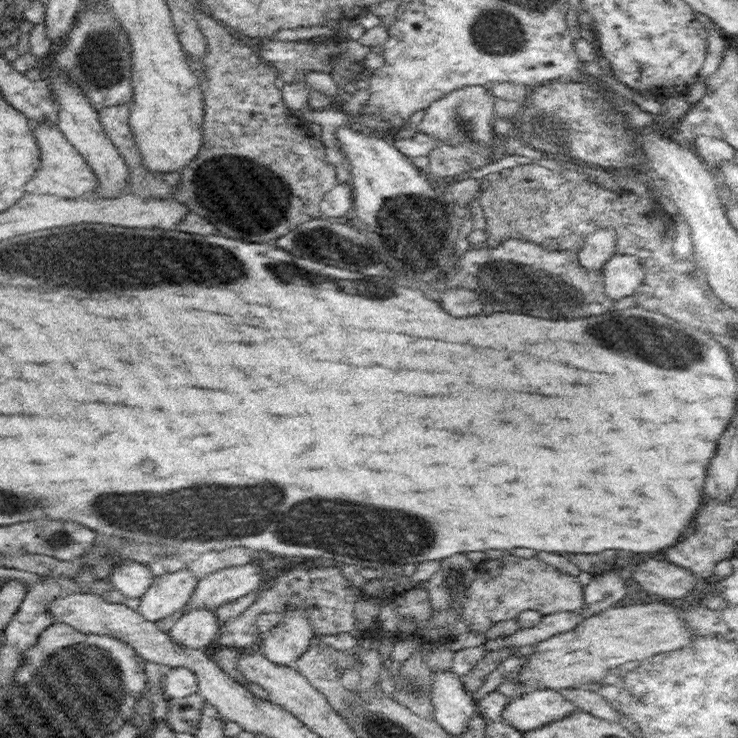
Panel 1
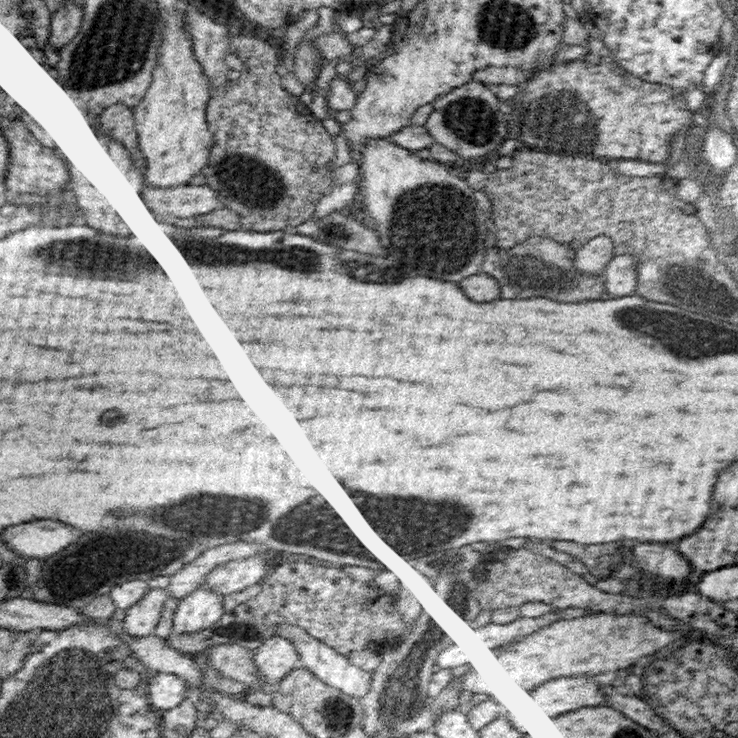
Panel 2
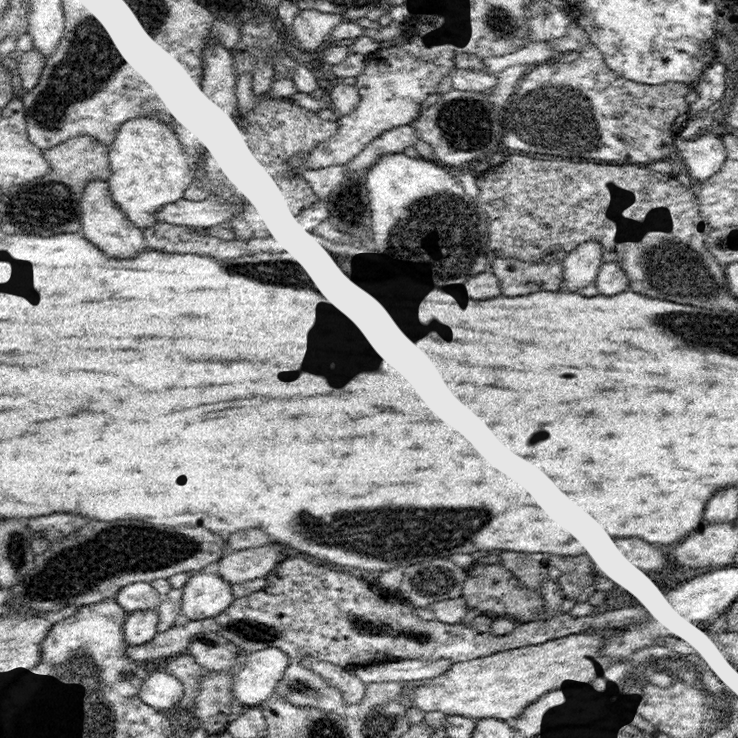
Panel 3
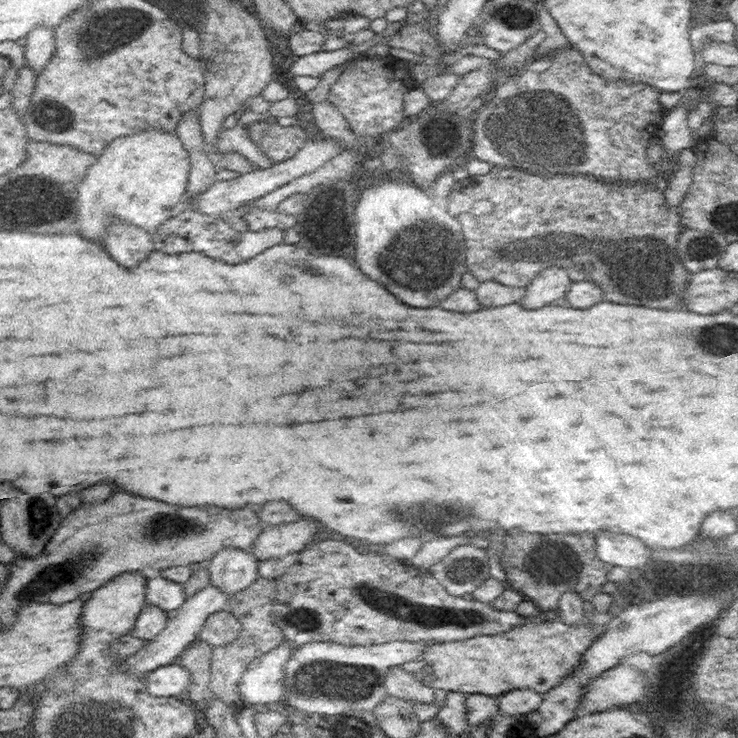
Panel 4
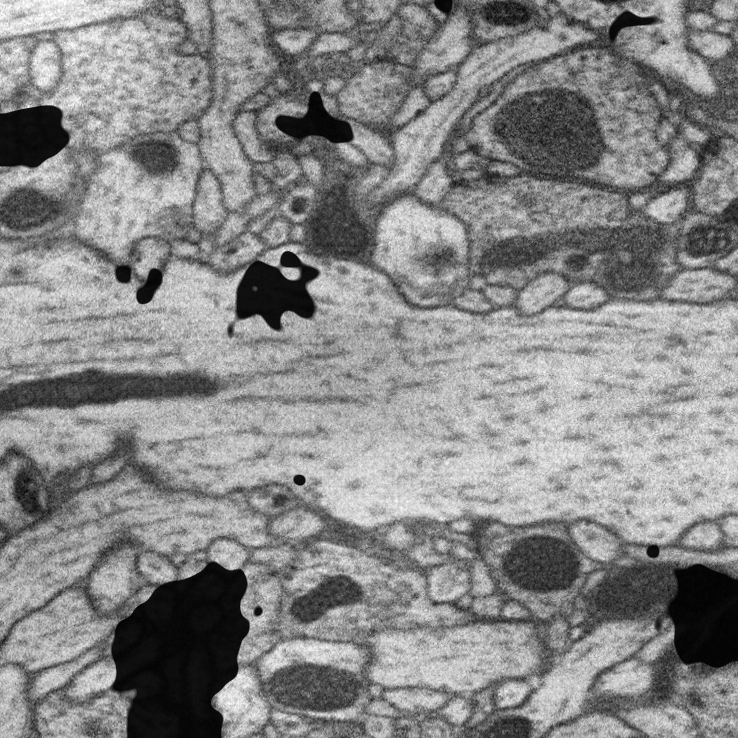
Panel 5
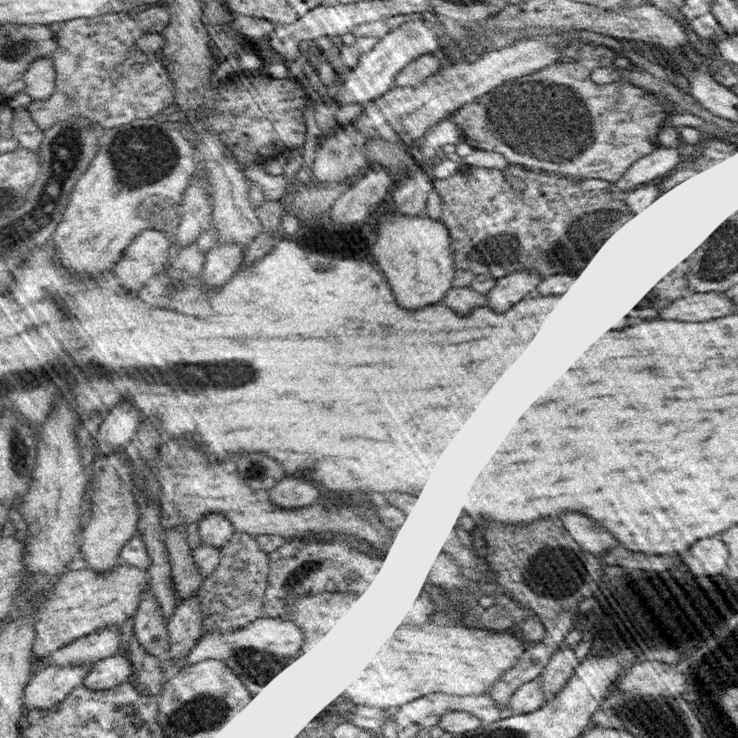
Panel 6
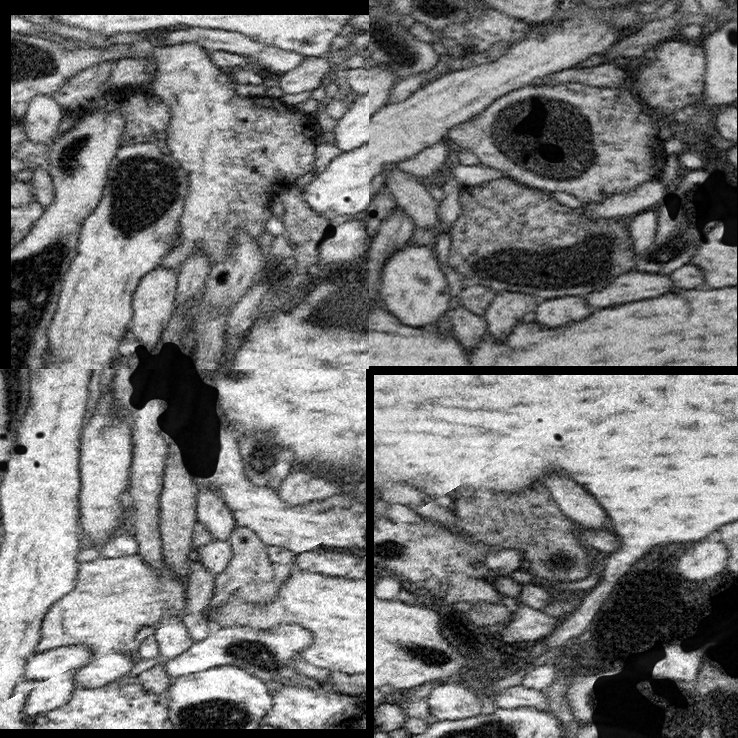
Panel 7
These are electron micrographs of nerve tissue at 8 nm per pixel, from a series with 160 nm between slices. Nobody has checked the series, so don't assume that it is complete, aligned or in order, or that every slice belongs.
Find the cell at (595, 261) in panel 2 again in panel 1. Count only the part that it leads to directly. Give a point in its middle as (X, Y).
(601, 245)

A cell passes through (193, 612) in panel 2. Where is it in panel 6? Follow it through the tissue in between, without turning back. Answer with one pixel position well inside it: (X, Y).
(215, 530)

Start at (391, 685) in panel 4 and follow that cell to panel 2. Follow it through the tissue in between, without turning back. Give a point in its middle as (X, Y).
(335, 669)

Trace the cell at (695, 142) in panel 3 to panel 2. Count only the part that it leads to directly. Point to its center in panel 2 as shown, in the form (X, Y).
(720, 152)

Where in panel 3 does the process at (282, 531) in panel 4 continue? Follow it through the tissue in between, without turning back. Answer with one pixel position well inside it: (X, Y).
(237, 567)

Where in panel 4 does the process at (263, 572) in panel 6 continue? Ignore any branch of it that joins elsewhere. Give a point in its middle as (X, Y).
(254, 607)

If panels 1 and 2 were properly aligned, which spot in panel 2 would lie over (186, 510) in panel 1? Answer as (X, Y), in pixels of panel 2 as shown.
(176, 518)

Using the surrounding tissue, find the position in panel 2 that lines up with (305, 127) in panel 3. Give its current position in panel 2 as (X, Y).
(302, 131)

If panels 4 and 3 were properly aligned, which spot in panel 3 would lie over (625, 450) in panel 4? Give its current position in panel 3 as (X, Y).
(623, 444)

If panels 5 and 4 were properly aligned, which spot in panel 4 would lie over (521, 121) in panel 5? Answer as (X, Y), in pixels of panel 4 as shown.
(510, 123)

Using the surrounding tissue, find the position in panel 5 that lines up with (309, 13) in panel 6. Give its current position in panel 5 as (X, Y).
(327, 28)

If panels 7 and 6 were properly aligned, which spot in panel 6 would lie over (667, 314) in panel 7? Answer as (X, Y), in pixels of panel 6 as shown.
(702, 332)

